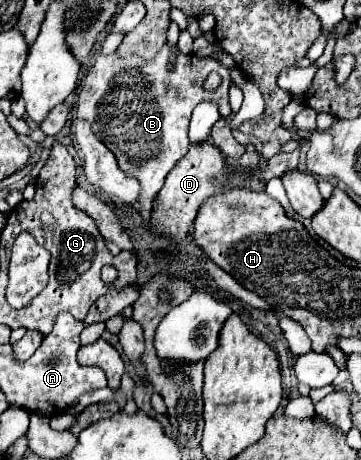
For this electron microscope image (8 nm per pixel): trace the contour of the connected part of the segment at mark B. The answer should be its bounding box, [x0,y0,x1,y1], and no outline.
[77,43,233,221]

